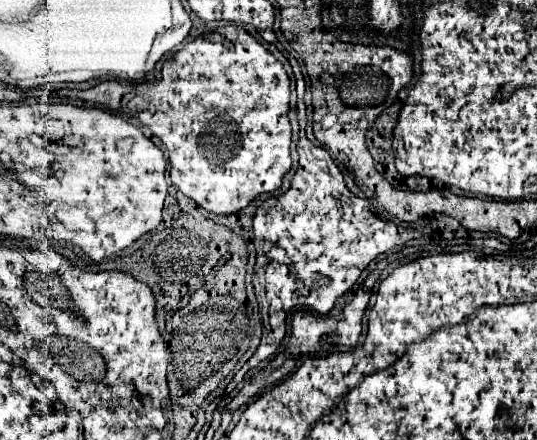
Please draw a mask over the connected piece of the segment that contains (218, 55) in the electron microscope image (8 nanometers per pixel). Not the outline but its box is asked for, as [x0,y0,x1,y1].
[76,25,292,215]

